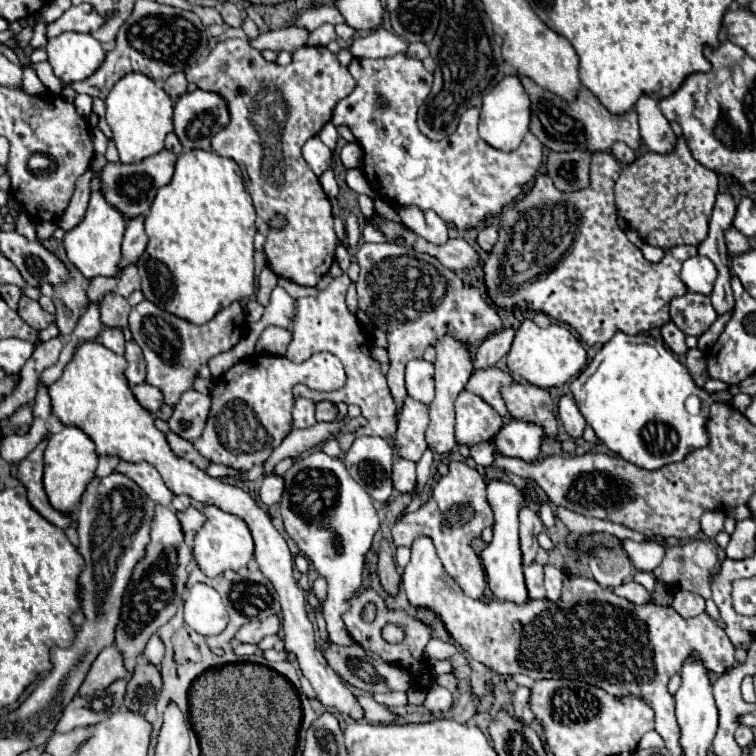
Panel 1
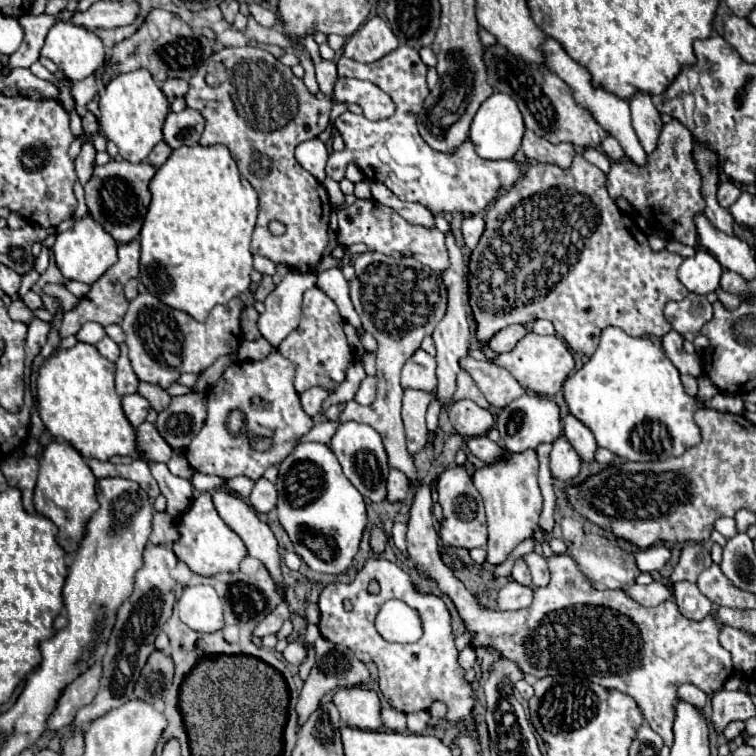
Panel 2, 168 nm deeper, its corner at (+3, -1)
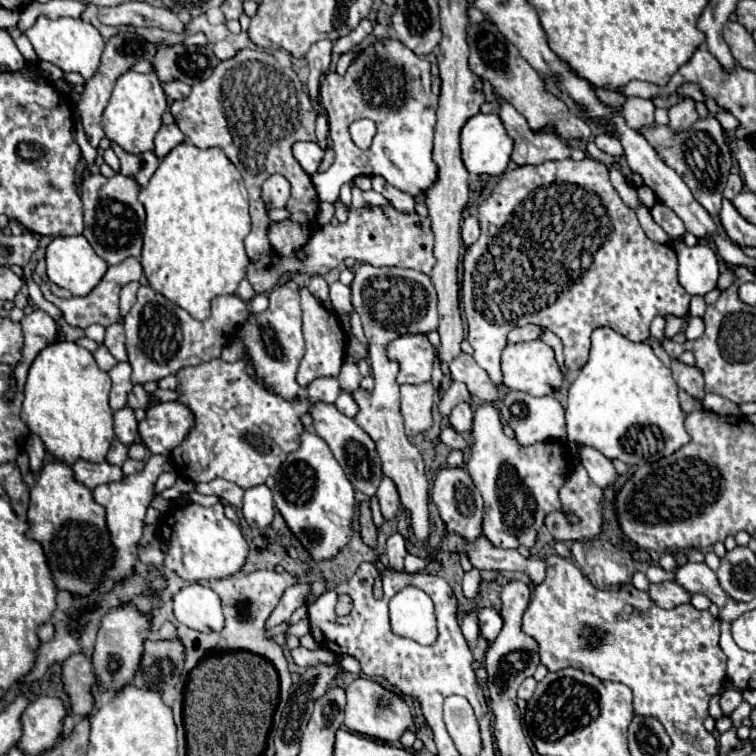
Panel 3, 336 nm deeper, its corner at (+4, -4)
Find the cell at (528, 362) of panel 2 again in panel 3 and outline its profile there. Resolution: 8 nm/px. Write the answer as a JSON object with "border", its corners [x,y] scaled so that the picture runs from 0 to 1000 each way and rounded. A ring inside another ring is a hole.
{"border":[[[702,450],[689,455],[673,455],[665,463],[663,474],[663,489],[665,489],[665,508],[673,516],[697,519],[702,524],[721,524],[734,521],[745,508],[745,492],[734,476],[734,466],[729,458],[724,458],[718,450]]]}

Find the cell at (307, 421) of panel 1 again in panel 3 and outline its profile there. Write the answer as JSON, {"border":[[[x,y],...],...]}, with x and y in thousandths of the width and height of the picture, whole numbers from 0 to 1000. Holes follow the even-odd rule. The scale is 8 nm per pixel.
{"border":[[[446,500],[414,503],[406,513],[406,524],[409,524],[411,534],[417,534],[417,532],[443,532],[448,521],[451,521],[451,513],[448,513]]]}

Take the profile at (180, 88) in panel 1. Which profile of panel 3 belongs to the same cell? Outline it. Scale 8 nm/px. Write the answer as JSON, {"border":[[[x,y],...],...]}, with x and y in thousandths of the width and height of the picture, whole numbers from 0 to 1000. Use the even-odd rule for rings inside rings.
{"border":[[[237,106],[218,111],[218,114],[216,114],[216,119],[218,119],[218,124],[221,124],[221,130],[224,130],[224,132],[242,132],[242,130],[247,130],[247,127],[250,127],[250,122],[253,122],[253,116],[250,116],[247,111],[237,108]]]}

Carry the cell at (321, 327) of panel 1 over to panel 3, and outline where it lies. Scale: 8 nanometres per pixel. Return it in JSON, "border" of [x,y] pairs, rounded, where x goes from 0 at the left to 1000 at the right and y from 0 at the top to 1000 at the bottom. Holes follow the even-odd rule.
{"border":[[[398,381],[398,407],[401,407],[401,444],[403,444],[403,468],[398,474],[396,489],[393,489],[393,508],[398,513],[406,513],[417,500],[425,497],[446,497],[454,476],[456,476],[456,434],[448,423],[448,418],[430,407],[406,381]]]}

